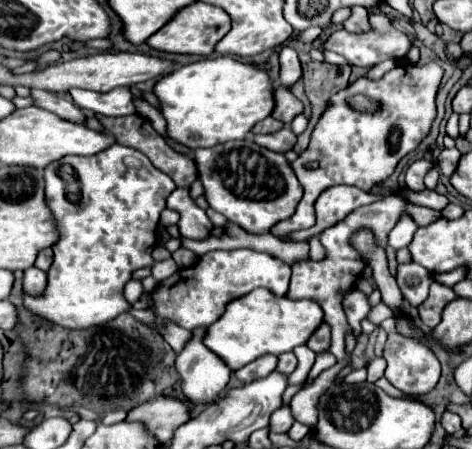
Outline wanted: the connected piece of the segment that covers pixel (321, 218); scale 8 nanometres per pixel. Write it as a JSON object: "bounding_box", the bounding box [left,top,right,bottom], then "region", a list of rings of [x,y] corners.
{"bounding_box":[286,185,380,241],"region":[[[336,185],[326,189],[320,199],[315,203],[315,213],[317,217],[316,225],[307,230],[295,231],[286,236],[289,241],[307,241],[313,235],[320,235],[324,229],[344,221],[354,209],[368,205],[372,201],[378,201],[380,195],[366,193],[358,187],[348,187],[348,185]]]}

